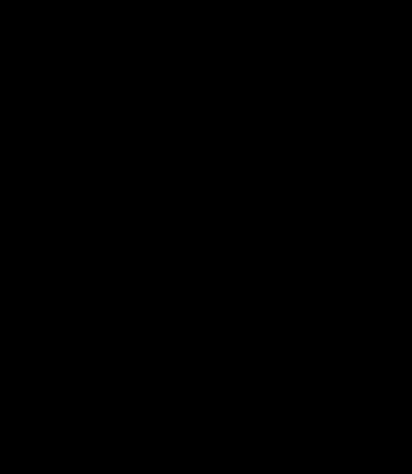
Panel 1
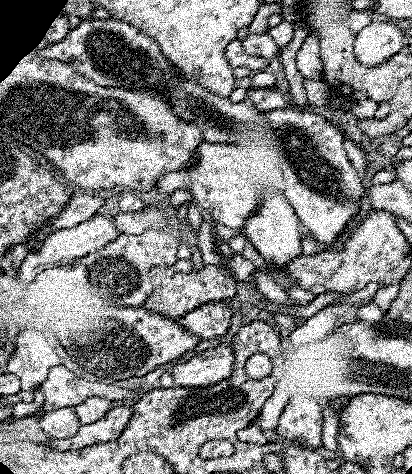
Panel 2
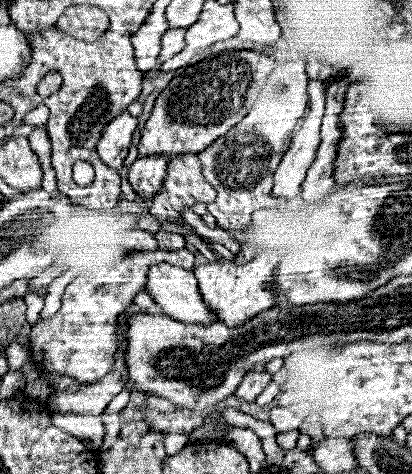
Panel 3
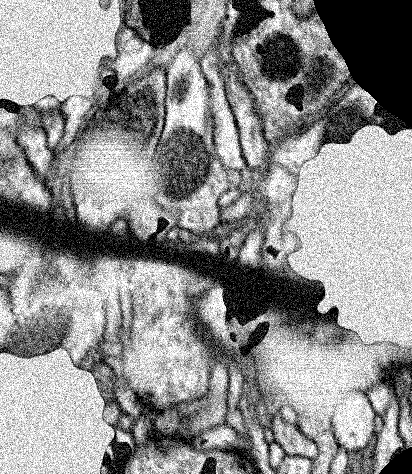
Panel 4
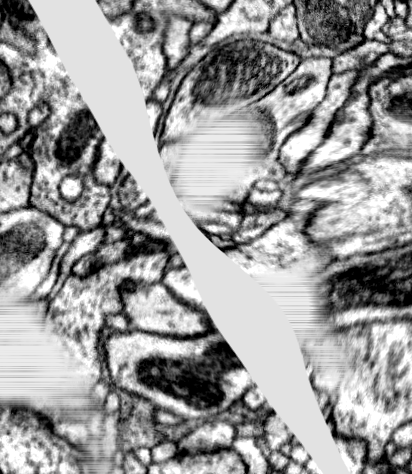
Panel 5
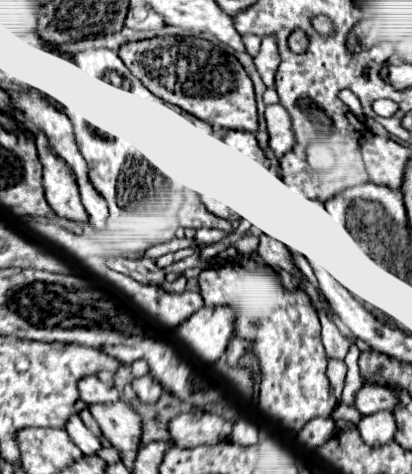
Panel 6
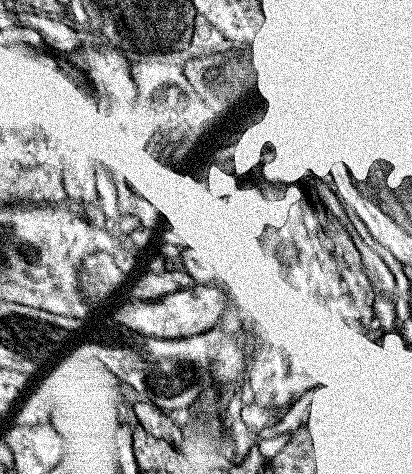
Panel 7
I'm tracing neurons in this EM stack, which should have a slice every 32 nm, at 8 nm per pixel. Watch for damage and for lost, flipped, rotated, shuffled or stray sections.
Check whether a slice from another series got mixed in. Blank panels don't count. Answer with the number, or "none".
none

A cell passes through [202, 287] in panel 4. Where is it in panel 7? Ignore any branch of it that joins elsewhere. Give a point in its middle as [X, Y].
[229, 322]

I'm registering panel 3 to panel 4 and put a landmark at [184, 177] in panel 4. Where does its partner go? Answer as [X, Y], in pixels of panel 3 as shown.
[235, 174]

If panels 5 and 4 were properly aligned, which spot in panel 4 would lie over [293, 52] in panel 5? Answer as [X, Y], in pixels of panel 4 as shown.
[155, 65]

